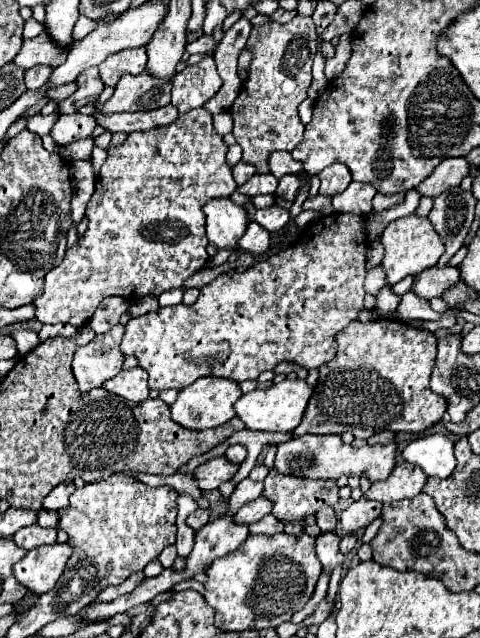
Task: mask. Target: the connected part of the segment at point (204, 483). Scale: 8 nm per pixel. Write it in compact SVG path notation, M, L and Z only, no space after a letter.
M218 456L206 460L194 470L194 480L198 482L200 490L216 490L222 482L230 480L238 472L238 464L226 460L226 456Z

